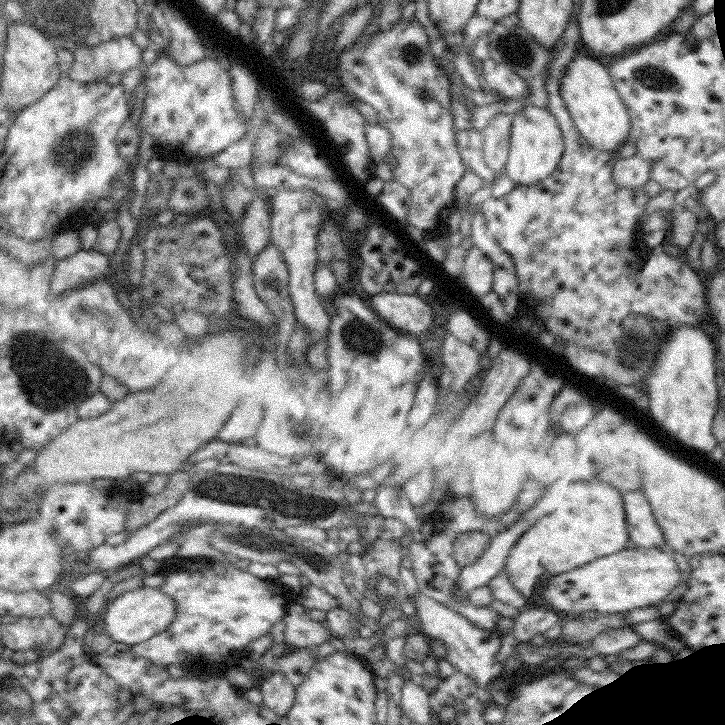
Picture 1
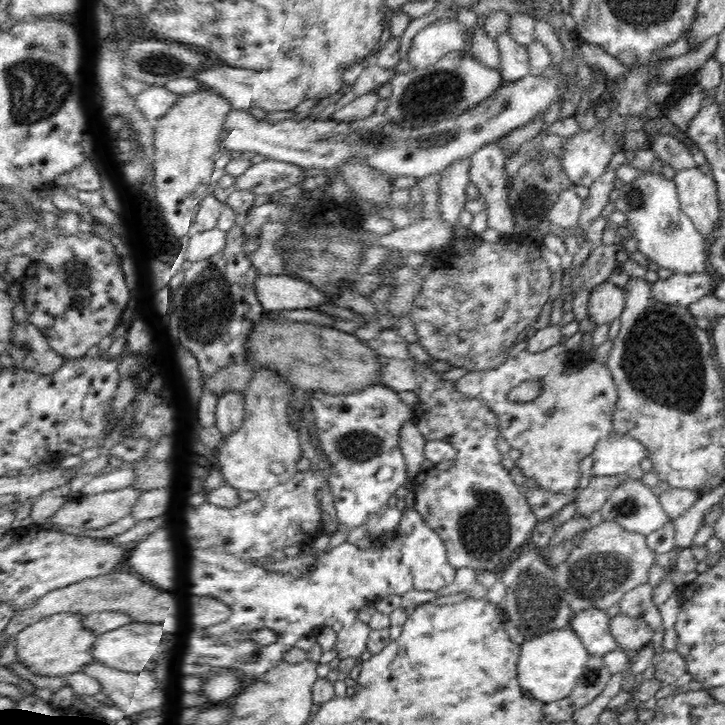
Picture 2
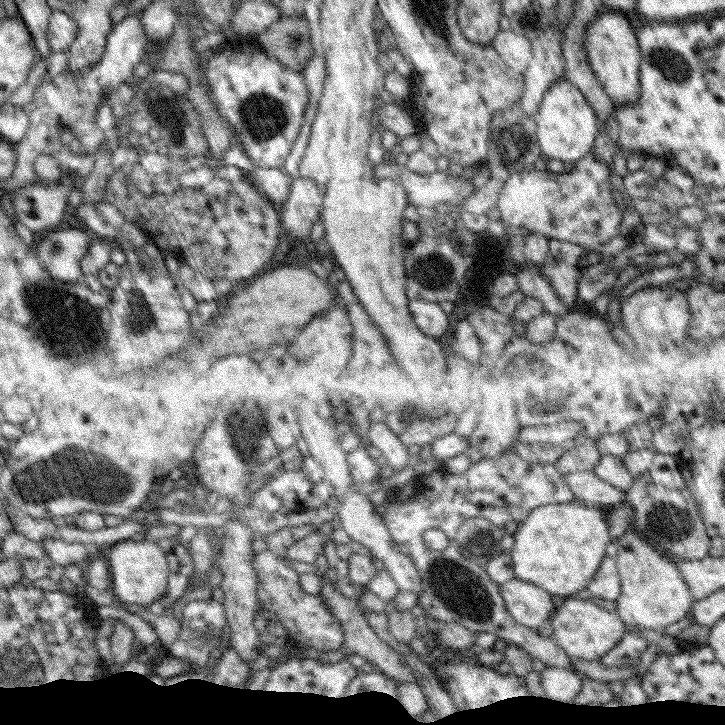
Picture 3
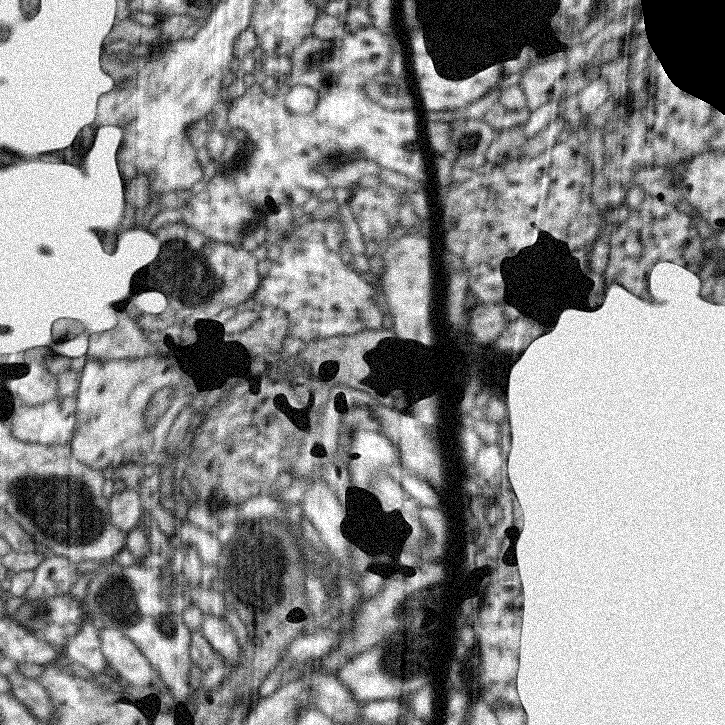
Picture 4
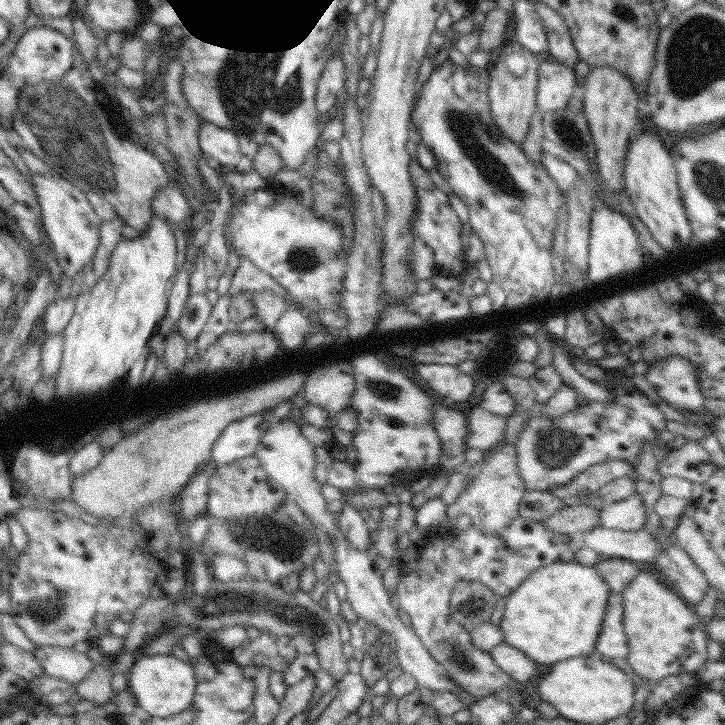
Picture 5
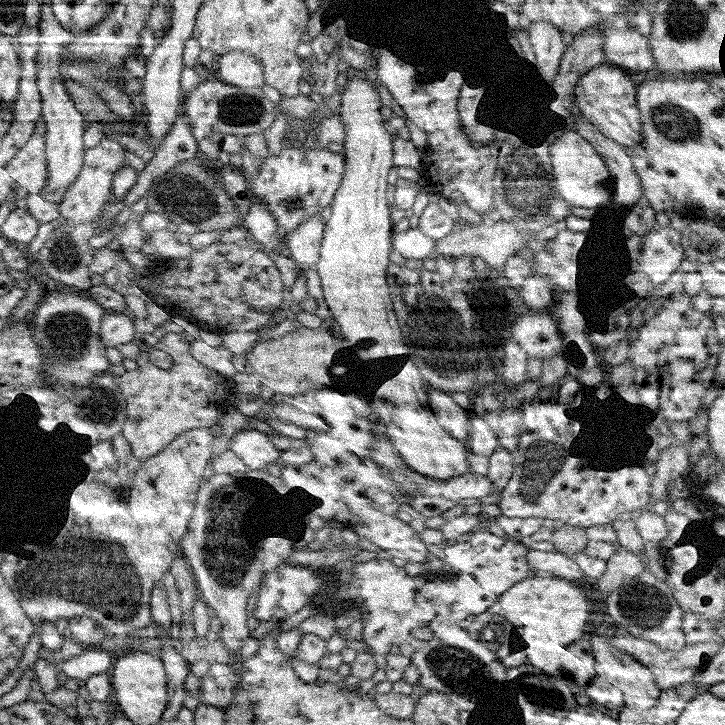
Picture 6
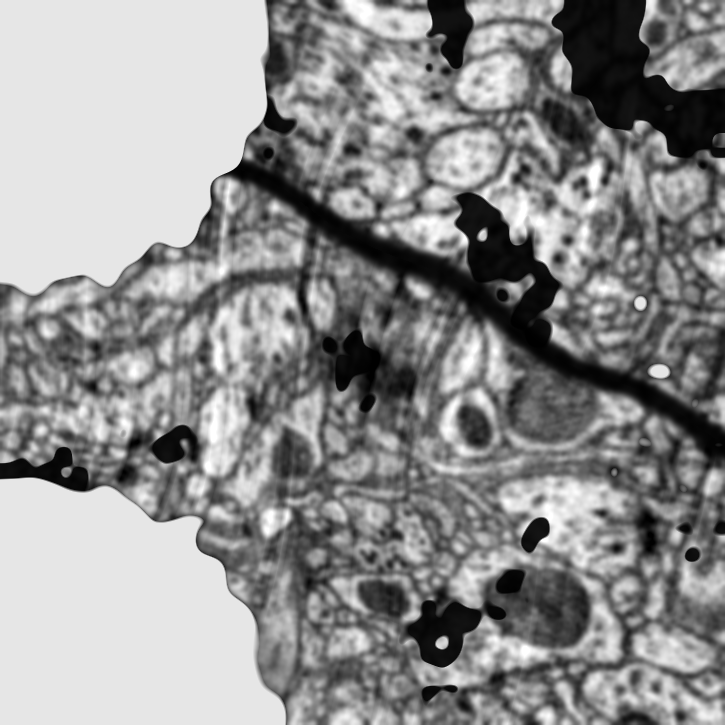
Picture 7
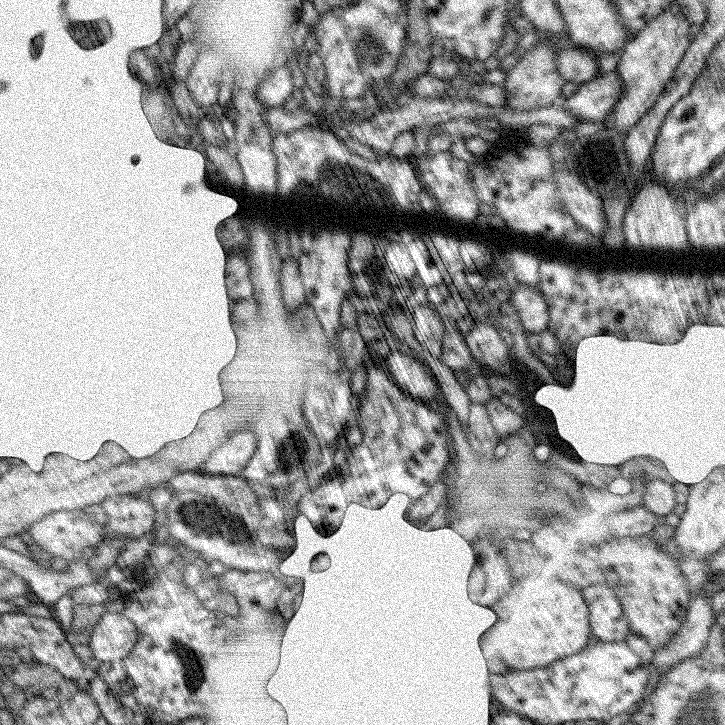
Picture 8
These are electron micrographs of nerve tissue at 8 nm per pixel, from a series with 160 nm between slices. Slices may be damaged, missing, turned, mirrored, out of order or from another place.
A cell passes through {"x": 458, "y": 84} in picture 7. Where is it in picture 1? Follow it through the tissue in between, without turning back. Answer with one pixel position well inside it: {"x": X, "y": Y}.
{"x": 587, "y": 87}

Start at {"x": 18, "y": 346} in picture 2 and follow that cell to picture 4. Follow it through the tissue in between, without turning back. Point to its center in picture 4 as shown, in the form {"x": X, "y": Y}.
{"x": 659, "y": 180}

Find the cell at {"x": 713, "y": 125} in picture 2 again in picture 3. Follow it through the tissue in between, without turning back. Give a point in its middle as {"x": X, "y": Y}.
{"x": 12, "y": 123}

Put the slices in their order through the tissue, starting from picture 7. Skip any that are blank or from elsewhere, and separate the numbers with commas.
7, 8, 1, 5, 3, 6, 4, 2

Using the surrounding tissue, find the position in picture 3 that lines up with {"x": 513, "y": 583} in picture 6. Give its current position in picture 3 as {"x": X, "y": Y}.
{"x": 533, "y": 509}

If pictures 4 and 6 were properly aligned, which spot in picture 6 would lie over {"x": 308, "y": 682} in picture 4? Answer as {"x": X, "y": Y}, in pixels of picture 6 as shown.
{"x": 182, "y": 116}

